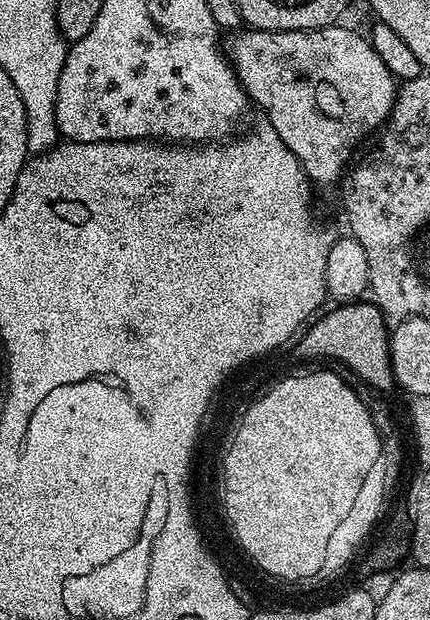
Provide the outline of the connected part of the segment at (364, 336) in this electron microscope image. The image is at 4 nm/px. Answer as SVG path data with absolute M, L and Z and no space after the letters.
M343 302L332 312L324 311L298 337L298 340L300 339L299 352L303 356L328 356L329 359L344 364L353 375L360 376L358 379L362 383L387 394L390 393L390 388L396 387L395 374L391 371L389 324L378 304L374 302L363 303Z

